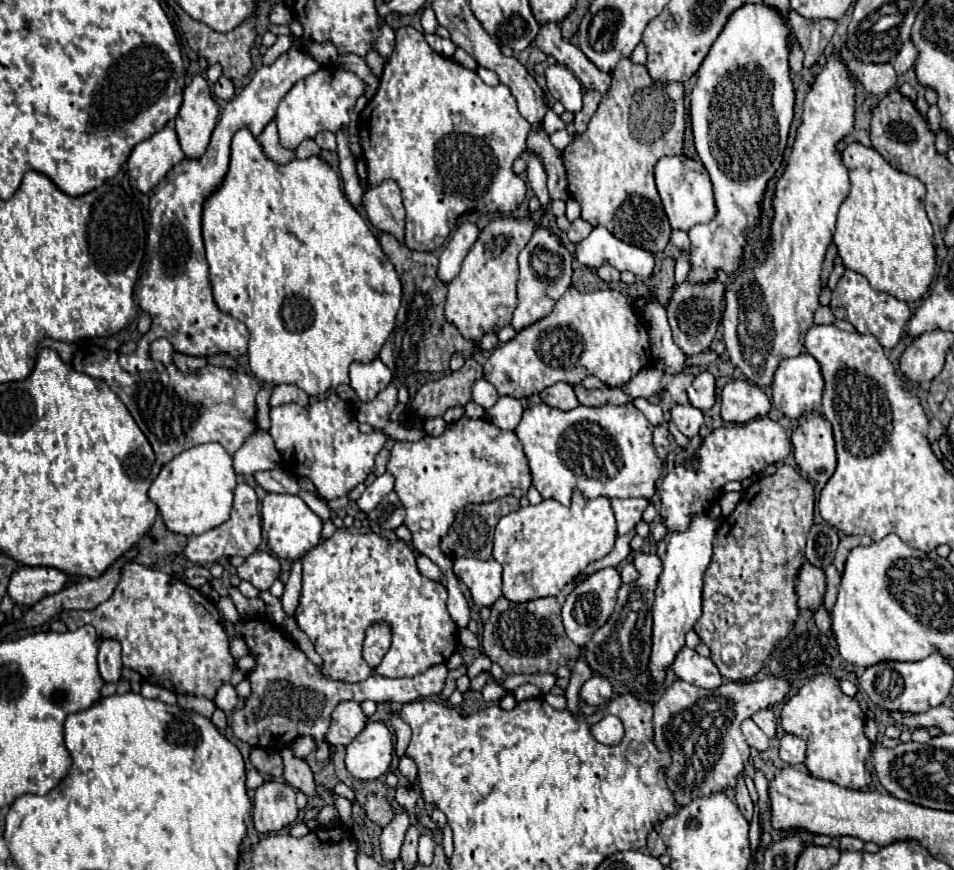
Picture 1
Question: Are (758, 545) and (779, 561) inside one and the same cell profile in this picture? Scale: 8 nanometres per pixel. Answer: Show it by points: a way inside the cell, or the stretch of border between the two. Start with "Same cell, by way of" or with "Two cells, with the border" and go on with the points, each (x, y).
Same cell, by way of (773, 559)

